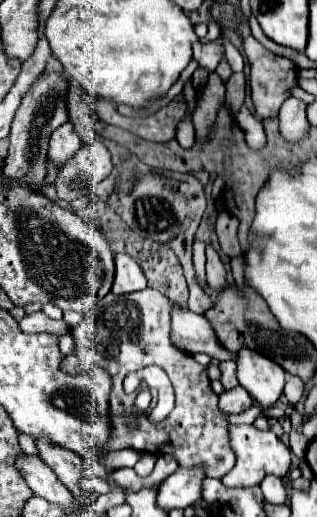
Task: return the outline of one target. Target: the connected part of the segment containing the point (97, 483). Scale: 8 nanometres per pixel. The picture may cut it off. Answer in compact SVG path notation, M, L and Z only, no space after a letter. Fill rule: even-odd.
M83 478L79 483L83 489L89 489L89 491L97 492L97 494L107 494L111 491L108 482L100 478Z

